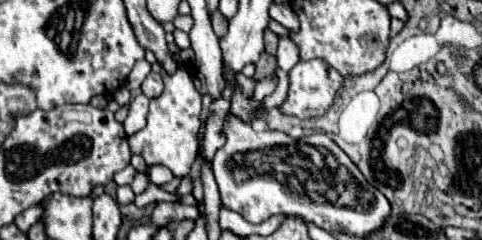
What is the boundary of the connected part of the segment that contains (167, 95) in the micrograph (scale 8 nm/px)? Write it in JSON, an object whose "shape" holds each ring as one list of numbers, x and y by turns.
{"shape":[[179,67,173,75,161,71,165,81,165,91,161,97,151,99,147,125,129,137,131,153,141,155,145,163,165,165,173,171,175,177,189,175,191,163,197,155,197,131,199,131,199,113,201,113,201,95,193,85,193,73,189,67]]}

